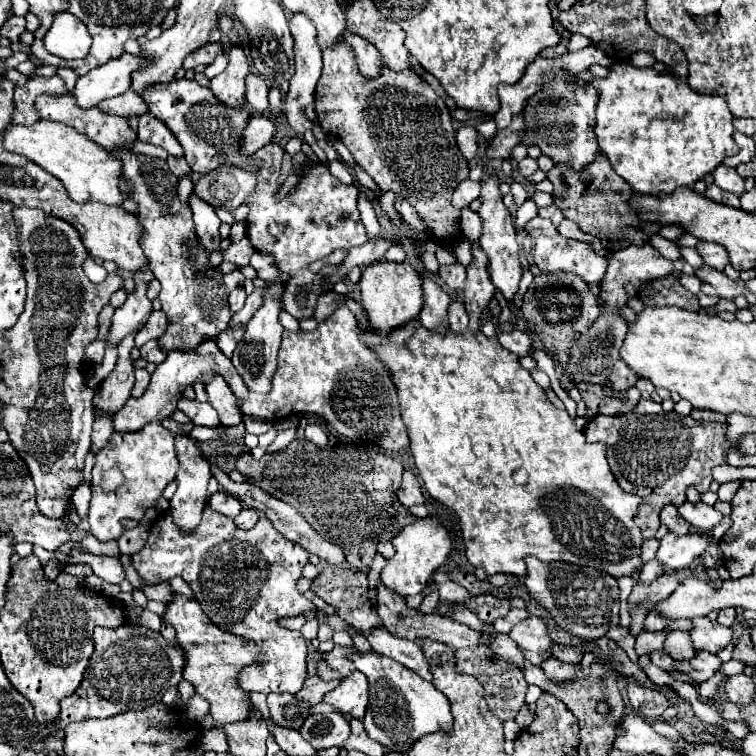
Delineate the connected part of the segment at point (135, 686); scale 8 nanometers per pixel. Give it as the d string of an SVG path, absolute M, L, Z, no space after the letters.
M124 623L116 629L96 627L92 633L92 641L94 653L88 669L84 671L84 681L72 695L60 701L62 709L58 719L52 725L40 729L36 733L36 739L32 739L34 743L44 741L58 729L64 729L66 725L82 721L86 717L106 719L118 713L154 705L154 701L162 699L166 689L176 687L182 679L184 653L180 653L180 645L168 643L160 635L160 631L152 631L148 627L134 627L130 623Z

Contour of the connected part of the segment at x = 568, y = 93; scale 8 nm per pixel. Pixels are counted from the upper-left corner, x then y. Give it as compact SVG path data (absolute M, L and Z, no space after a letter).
M556 73L554 81L546 81L542 91L538 91L522 111L528 125L524 143L528 147L538 145L542 153L548 155L552 161L570 163L570 167L576 171L584 169L584 165L594 161L600 151L594 135L596 103L598 103L598 97L592 85L578 87L572 83L570 73Z

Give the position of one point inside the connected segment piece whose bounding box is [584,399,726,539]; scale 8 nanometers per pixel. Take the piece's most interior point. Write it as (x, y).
(655, 454)

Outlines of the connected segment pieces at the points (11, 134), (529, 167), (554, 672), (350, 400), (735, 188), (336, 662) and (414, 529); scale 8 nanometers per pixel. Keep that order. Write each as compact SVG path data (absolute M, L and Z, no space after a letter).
M42 119L30 127L12 125L4 131L4 147L12 153L26 155L36 165L58 177L68 191L68 197L72 197L76 203L98 201L116 207L122 205L128 197L124 191L120 191L120 179L124 179L124 173L116 153L106 151L96 141L92 143L88 137L80 135L76 129L64 123Z
M526 157L526 159L522 159L522 161L516 165L516 169L518 169L518 173L520 173L522 177L530 177L530 175L538 169L538 161L532 159L532 157Z
M550 658L542 662L542 669L546 673L546 677L554 683L564 683L564 681L572 681L578 677L576 673L576 665L574 663L564 663L558 659Z
M340 305L332 317L318 323L310 333L284 331L272 391L266 395L250 391L240 411L266 421L278 421L292 413L316 413L330 423L342 439L374 443L388 453L406 449L410 441L400 417L392 373L388 373L388 367L378 361L376 353L372 353L360 337L362 329L346 305Z
M718 165L712 173L714 177L714 183L724 189L724 191L730 191L730 193L736 193L736 195L742 195L744 193L744 179L736 173L736 169L732 167L726 167L726 165Z
M334 647L332 653L324 655L324 659L330 663L330 667L338 669L344 677L348 677L348 675L352 675L356 671L356 667L352 665L352 661L348 659L348 653L350 653L348 647Z
M424 517L410 523L392 539L392 543L396 547L396 555L386 561L386 567L382 569L382 583L386 589L392 589L402 597L420 593L426 587L430 575L446 561L452 547L448 531L434 517Z

